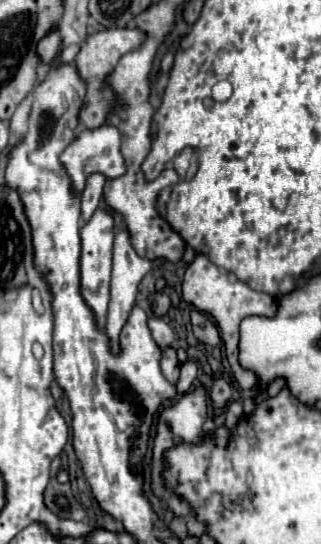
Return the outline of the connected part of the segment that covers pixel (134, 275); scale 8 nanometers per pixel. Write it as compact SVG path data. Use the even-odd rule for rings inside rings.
M125 230L117 232L115 236L115 248L113 248L113 272L111 272L111 302L109 302L109 314L107 314L107 326L105 332L111 340L111 352L119 352L119 332L123 330L123 324L127 322L127 316L131 314L137 298L137 286L141 278L151 270L151 260L139 258L129 242L129 234Z

